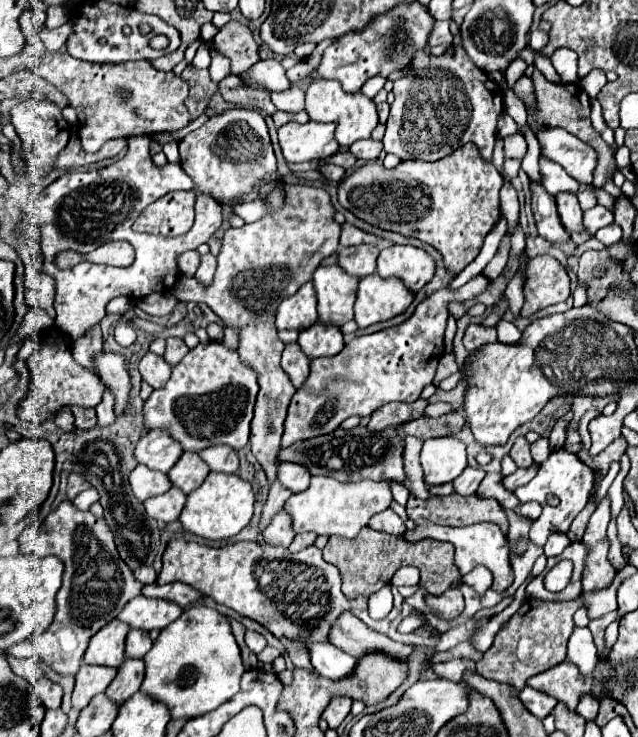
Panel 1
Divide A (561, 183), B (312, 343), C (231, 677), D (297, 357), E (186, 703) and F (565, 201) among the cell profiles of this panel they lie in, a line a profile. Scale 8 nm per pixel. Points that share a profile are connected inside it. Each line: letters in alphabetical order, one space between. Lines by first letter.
A
B
C E
D
F

